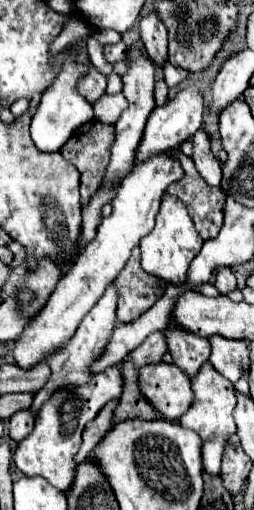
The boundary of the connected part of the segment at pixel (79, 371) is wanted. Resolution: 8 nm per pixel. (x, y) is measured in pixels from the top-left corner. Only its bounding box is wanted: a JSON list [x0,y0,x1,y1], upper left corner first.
[32,284,116,412]

